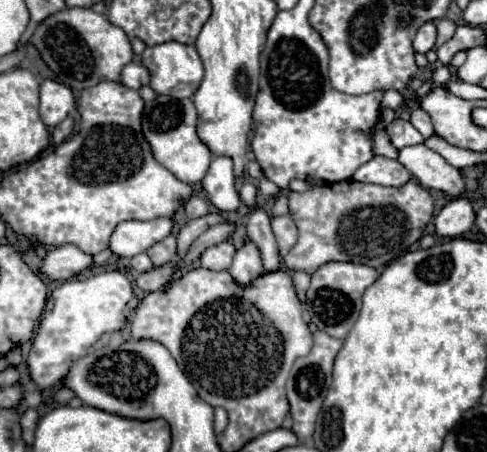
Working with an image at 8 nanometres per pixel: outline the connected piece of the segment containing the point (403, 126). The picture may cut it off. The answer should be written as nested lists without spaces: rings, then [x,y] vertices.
[[[394,119],[388,125],[388,137],[396,149],[408,147],[408,145],[418,145],[424,141],[424,137],[408,121],[402,121],[402,119]]]

